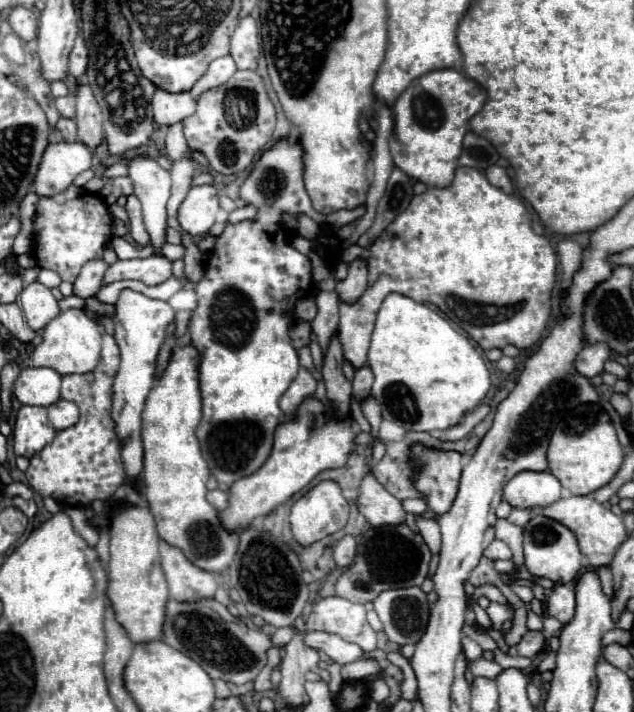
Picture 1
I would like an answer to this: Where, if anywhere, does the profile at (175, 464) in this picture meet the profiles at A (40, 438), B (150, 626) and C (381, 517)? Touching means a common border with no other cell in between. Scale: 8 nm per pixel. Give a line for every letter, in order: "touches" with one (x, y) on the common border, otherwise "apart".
A: apart
B: touches (154, 522)
C: apart

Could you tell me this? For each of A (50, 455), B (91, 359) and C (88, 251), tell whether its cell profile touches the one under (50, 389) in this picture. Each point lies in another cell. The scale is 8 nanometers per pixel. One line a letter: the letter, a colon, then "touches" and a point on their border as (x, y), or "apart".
A: touches (59, 387)
B: touches (46, 366)
C: apart

